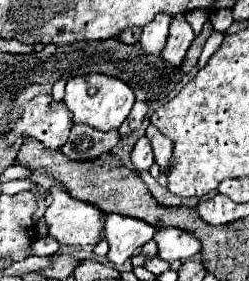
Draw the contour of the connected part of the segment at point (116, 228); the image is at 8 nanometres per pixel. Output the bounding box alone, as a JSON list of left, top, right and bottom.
[107,213,157,265]

